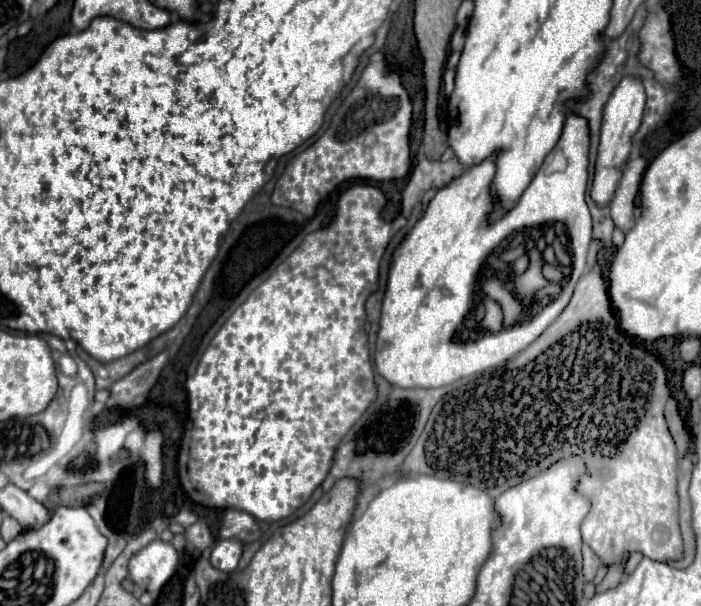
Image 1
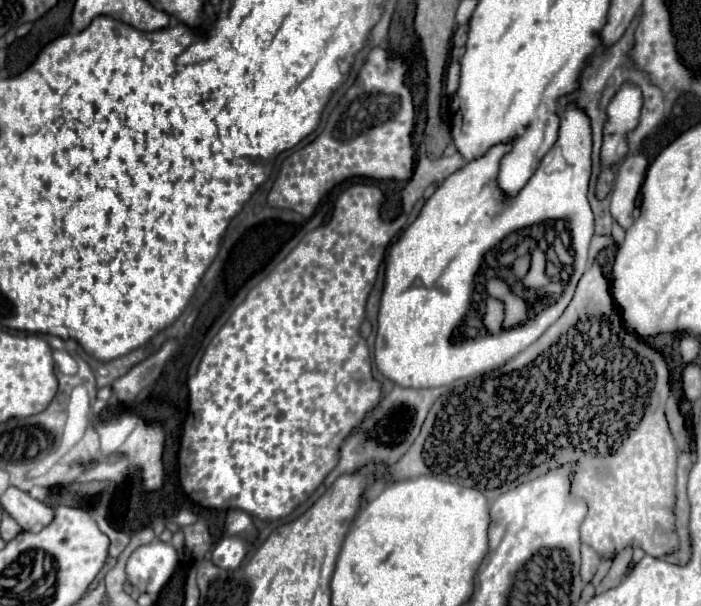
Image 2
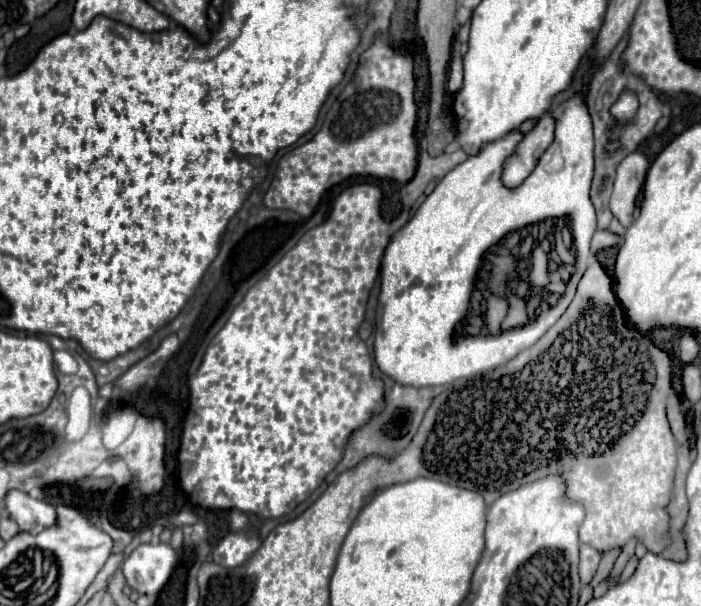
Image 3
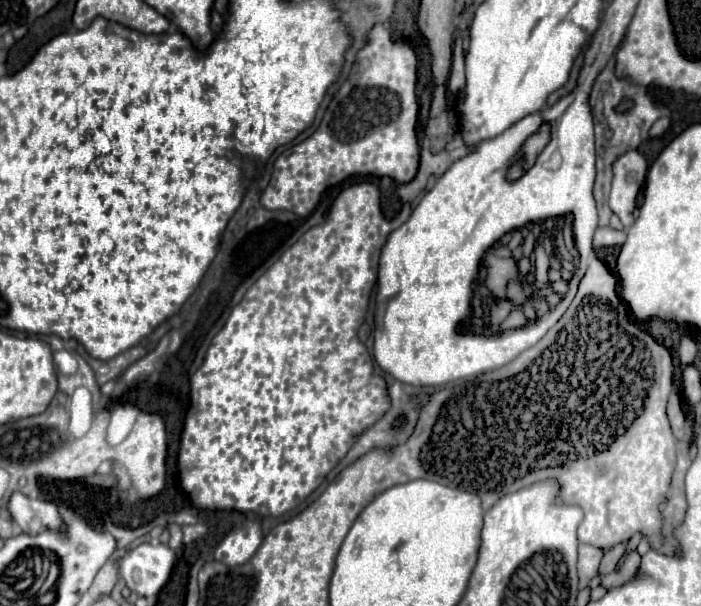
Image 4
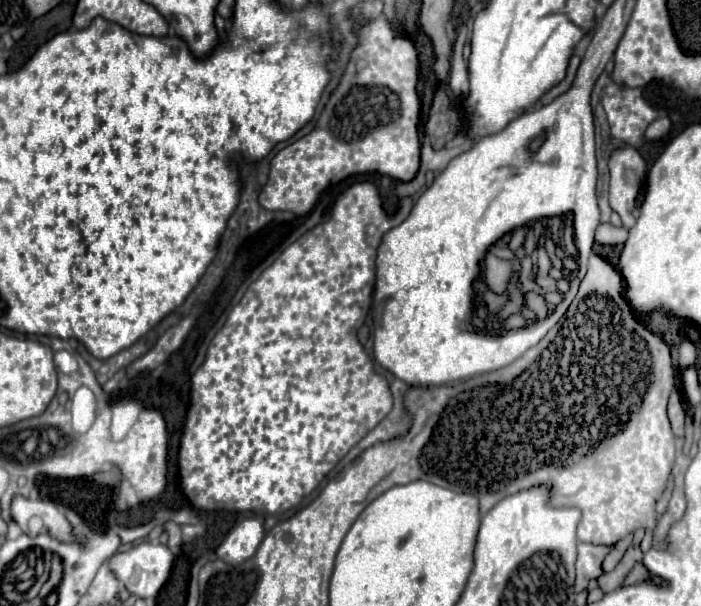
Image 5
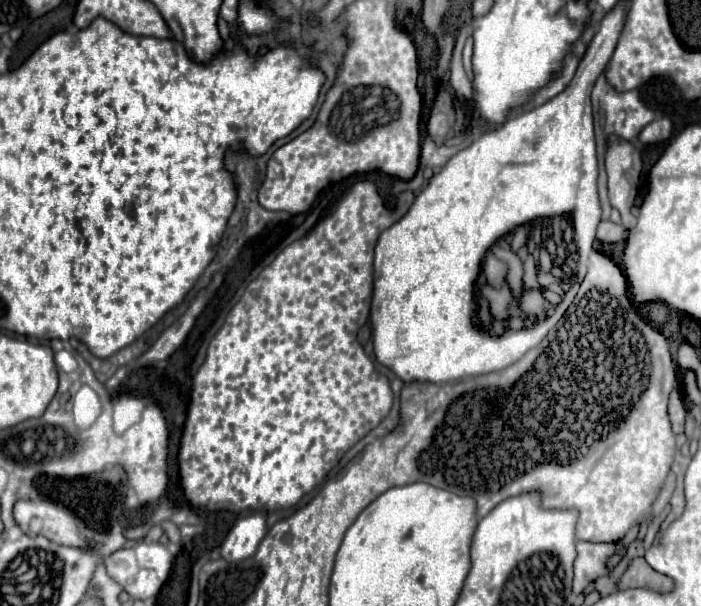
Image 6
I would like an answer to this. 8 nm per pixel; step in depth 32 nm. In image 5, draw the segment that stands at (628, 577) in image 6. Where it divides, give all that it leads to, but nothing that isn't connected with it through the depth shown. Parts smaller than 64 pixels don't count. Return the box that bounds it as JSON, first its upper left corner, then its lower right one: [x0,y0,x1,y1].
[624,562,652,586]

